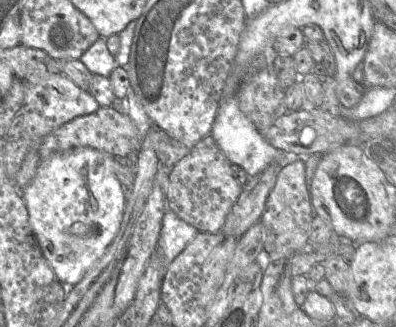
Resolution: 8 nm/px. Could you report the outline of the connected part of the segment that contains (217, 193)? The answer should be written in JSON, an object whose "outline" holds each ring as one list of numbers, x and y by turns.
{"outline":[[212,136,204,137,171,170,167,190,168,210,200,232,222,231,225,219,242,193,231,163]]}

